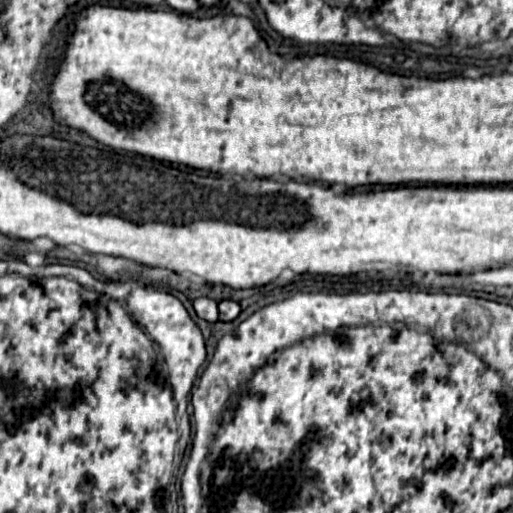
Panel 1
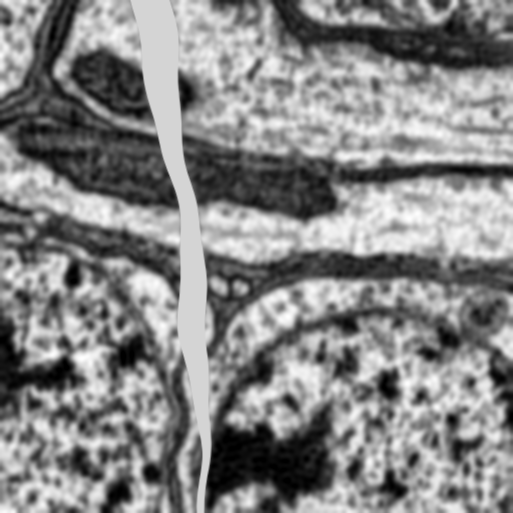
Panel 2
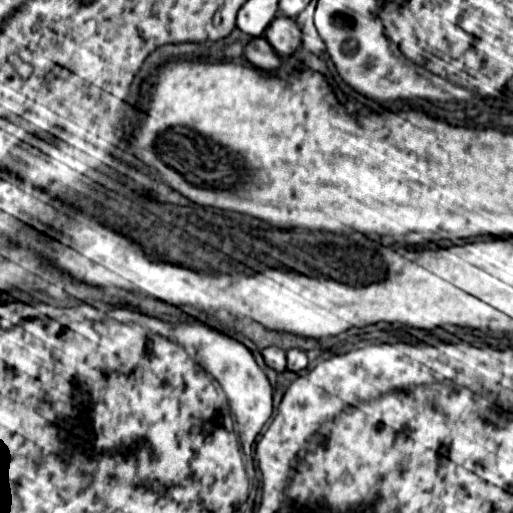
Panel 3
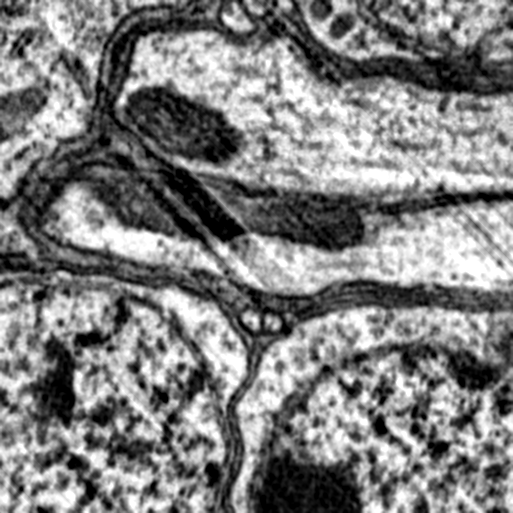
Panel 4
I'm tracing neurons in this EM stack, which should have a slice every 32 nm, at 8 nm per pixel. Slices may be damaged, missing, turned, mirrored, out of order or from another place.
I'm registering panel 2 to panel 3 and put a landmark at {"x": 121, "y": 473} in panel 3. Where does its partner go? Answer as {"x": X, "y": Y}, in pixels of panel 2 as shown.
{"x": 44, "y": 399}

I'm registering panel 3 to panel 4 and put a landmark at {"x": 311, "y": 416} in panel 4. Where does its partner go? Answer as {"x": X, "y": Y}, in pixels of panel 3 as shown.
{"x": 334, "y": 454}

